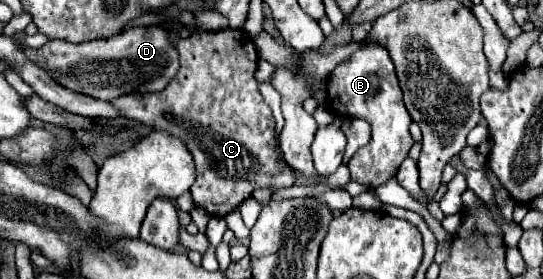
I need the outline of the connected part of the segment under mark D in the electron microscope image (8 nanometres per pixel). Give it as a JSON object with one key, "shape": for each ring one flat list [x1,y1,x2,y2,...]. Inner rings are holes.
{"shape":[[157,25,135,27,135,29,123,31,119,35,113,35,109,39,93,39,93,41,85,41,85,43,69,43,69,41,53,39,47,45,43,45,39,51,23,51,23,53,37,65,45,63,49,67,55,67,59,71,59,77,53,75,53,79,57,83,61,83,63,87,67,87,71,91,77,91,77,93,97,97,97,99,103,99,103,101,111,101,111,99,115,99,123,93,161,91,179,69,177,51,173,51,173,47,169,45,167,31,163,27,157,27]]}

